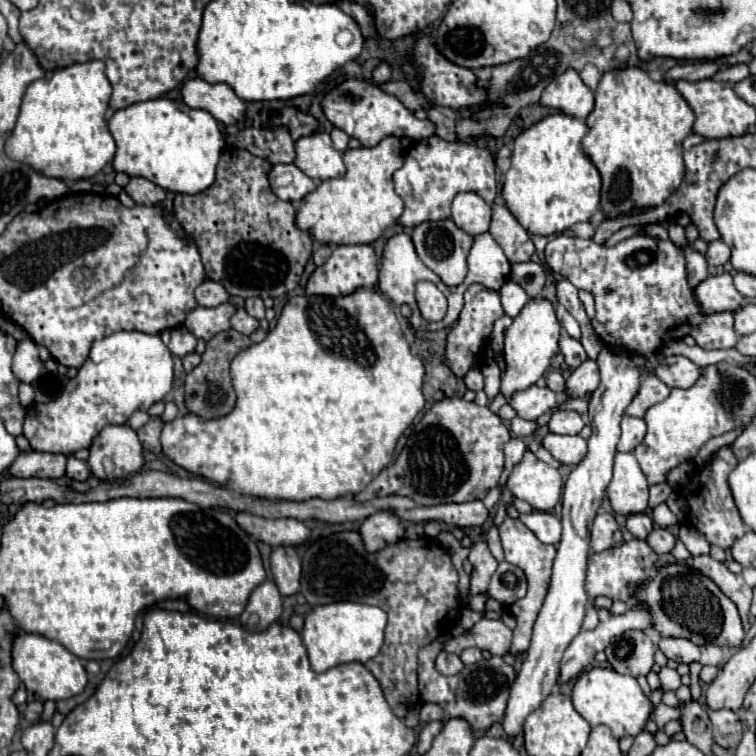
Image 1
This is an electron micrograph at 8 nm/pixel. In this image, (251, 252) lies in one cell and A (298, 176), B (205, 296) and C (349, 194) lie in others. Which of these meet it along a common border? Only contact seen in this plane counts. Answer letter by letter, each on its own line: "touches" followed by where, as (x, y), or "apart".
A: touches (281, 198)
B: touches (220, 284)
C: touches (303, 228)

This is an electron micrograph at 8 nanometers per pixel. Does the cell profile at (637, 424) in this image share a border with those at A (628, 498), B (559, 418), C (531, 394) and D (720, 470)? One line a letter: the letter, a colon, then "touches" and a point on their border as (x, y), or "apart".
A: touches (625, 452)
B: apart
C: apart
D: apart

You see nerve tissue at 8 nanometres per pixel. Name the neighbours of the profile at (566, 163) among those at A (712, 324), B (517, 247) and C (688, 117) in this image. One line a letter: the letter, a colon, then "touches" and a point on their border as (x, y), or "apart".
A: touches (560, 233)
B: touches (517, 220)
C: touches (593, 163)

